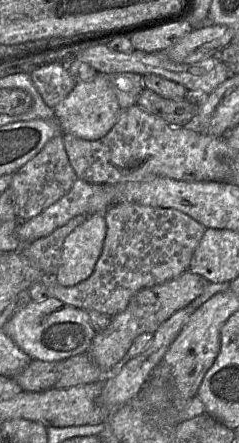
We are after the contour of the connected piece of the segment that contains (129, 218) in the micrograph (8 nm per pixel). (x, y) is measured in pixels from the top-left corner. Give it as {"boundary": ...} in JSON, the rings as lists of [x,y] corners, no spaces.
{"boundary":[[[119,202],[101,214],[106,220],[107,231],[102,253],[92,274],[71,287],[62,286],[48,277],[40,283],[46,285],[50,297],[111,317],[124,311],[139,290],[162,284],[188,270],[206,230],[202,224],[174,208]]]}

